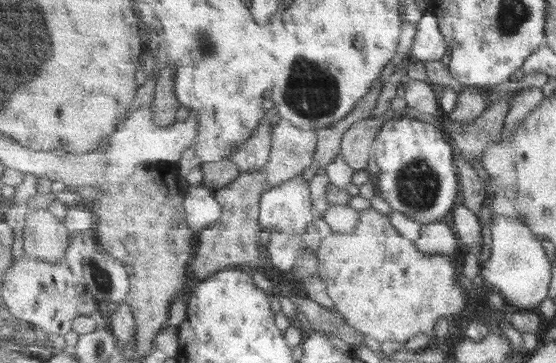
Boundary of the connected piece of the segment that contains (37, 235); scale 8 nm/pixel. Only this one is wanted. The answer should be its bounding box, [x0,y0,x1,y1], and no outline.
[25,209,70,263]

